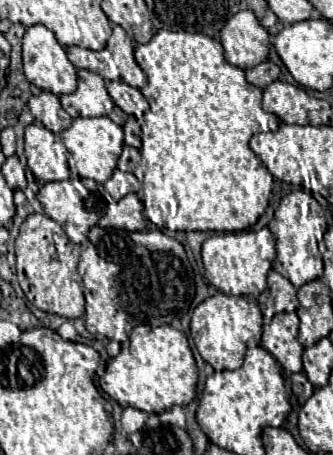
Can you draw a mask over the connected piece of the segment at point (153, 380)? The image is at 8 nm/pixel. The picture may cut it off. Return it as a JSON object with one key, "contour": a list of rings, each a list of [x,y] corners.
{"contour":[[[140,324],[130,332],[128,354],[120,354],[108,362],[104,378],[100,380],[100,388],[108,392],[110,398],[114,398],[122,408],[132,406],[148,414],[158,414],[176,404],[190,404],[196,396],[196,382],[198,368],[186,334],[168,324],[156,326],[156,330]]]}

